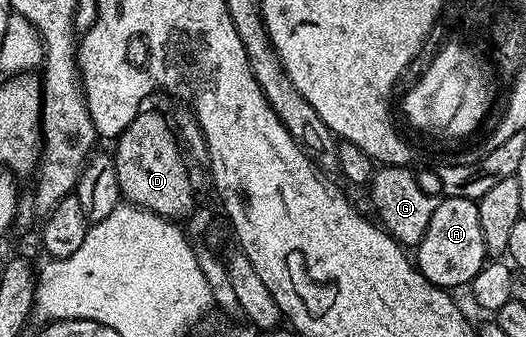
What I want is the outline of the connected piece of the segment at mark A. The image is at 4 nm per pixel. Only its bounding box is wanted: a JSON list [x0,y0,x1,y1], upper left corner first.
[413,196,488,290]

